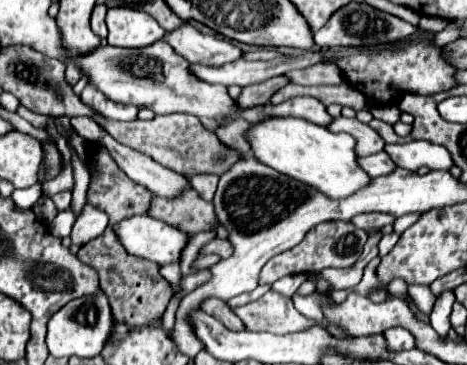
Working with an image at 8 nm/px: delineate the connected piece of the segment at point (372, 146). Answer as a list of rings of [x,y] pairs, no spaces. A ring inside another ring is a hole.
[[[338,116],[330,122],[328,130],[350,134],[356,140],[356,154],[358,156],[368,156],[368,154],[376,154],[376,152],[384,150],[382,138],[378,138],[378,134],[368,124],[362,124],[358,118]]]

